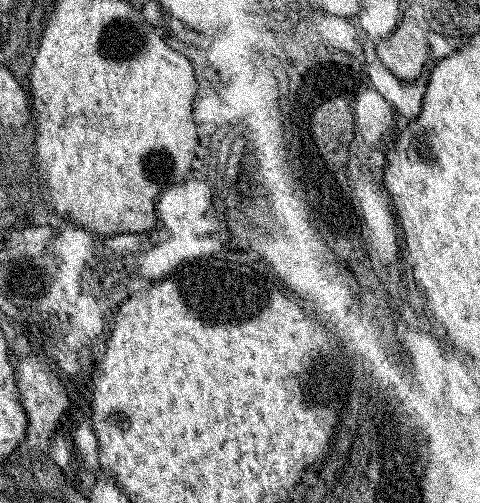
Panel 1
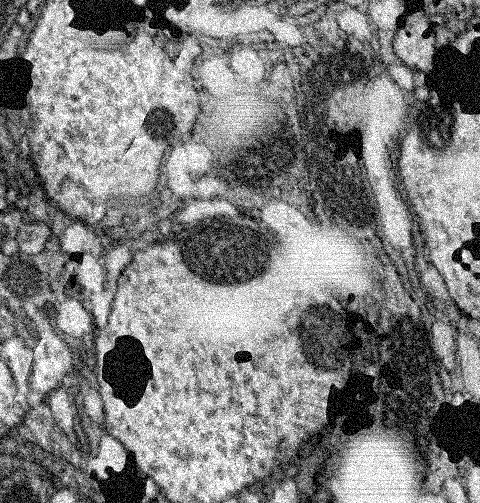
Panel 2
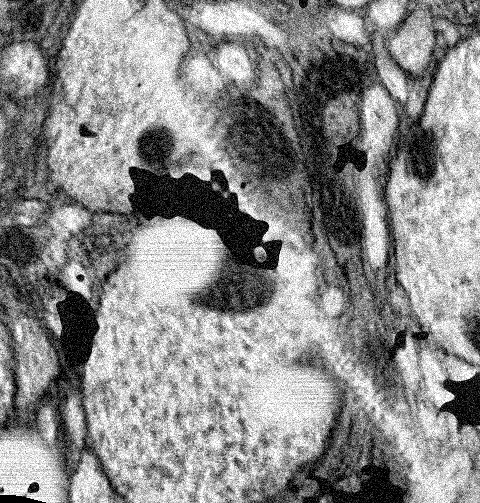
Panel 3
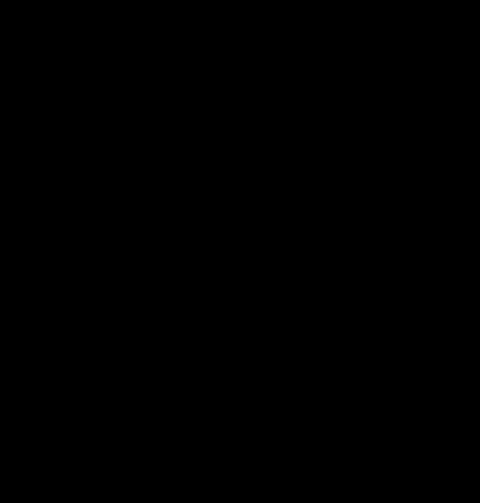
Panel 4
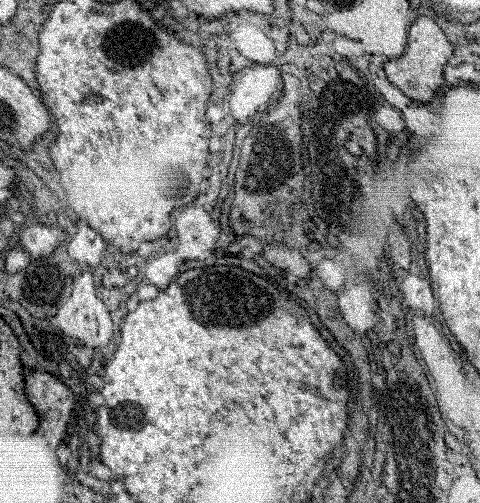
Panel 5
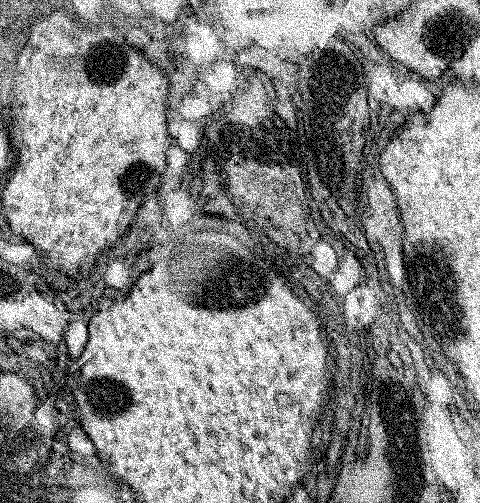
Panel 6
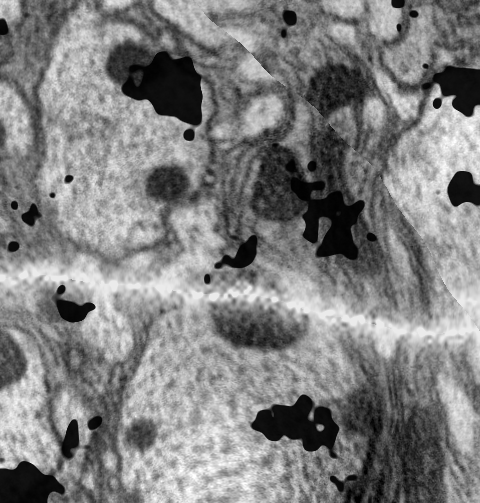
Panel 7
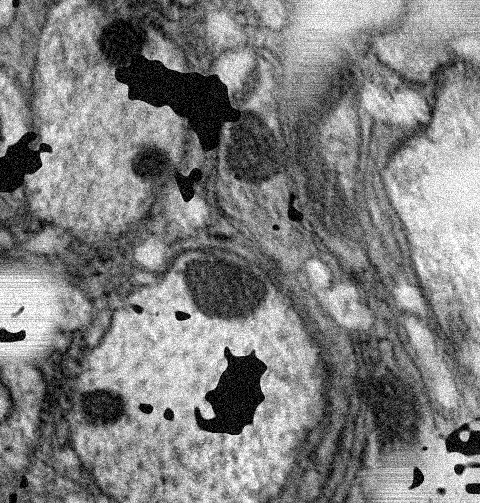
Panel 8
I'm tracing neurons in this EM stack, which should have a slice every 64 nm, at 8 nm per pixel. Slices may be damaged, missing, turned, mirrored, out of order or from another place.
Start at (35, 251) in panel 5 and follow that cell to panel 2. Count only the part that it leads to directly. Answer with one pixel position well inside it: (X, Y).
(32, 237)

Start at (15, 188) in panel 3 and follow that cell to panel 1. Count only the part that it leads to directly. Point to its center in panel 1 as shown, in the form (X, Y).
(6, 220)

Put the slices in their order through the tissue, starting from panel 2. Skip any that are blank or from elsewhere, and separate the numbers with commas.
2, 3, 1, 7, 5, 8, 6

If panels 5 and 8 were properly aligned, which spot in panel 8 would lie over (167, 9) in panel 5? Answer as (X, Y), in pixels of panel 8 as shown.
(155, 1)

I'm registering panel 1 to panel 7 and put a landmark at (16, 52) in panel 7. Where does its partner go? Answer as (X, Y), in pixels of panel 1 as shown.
(7, 42)

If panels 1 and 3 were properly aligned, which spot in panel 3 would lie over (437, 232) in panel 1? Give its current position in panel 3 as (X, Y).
(421, 242)

